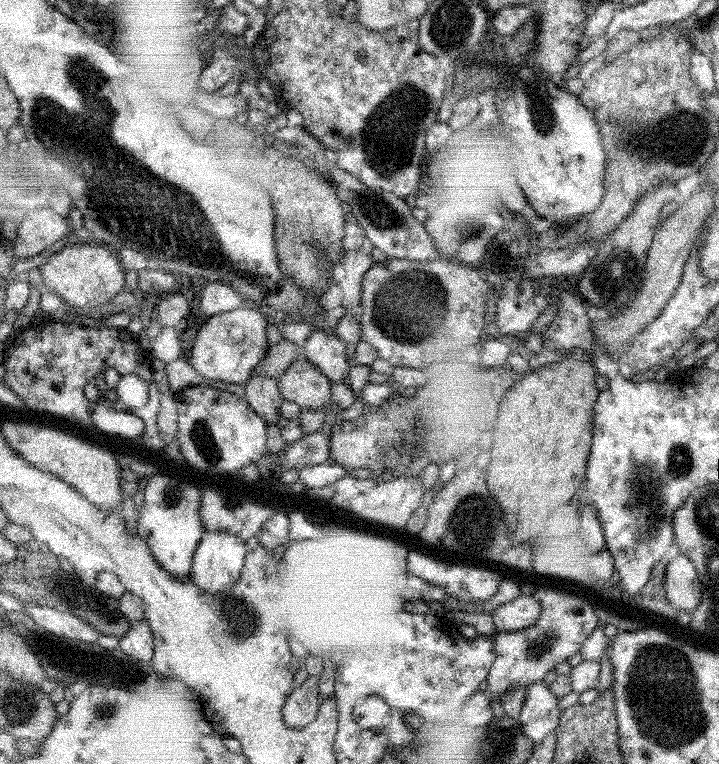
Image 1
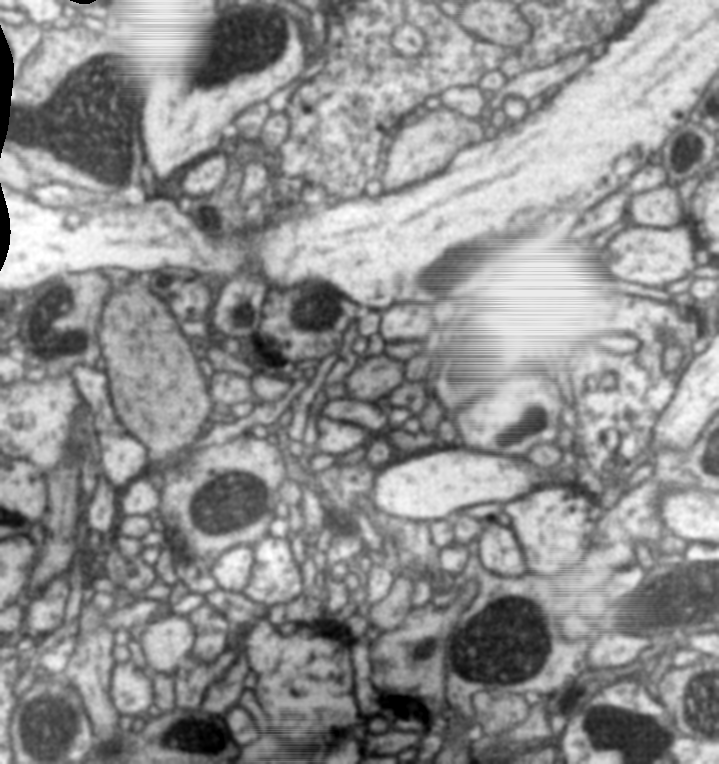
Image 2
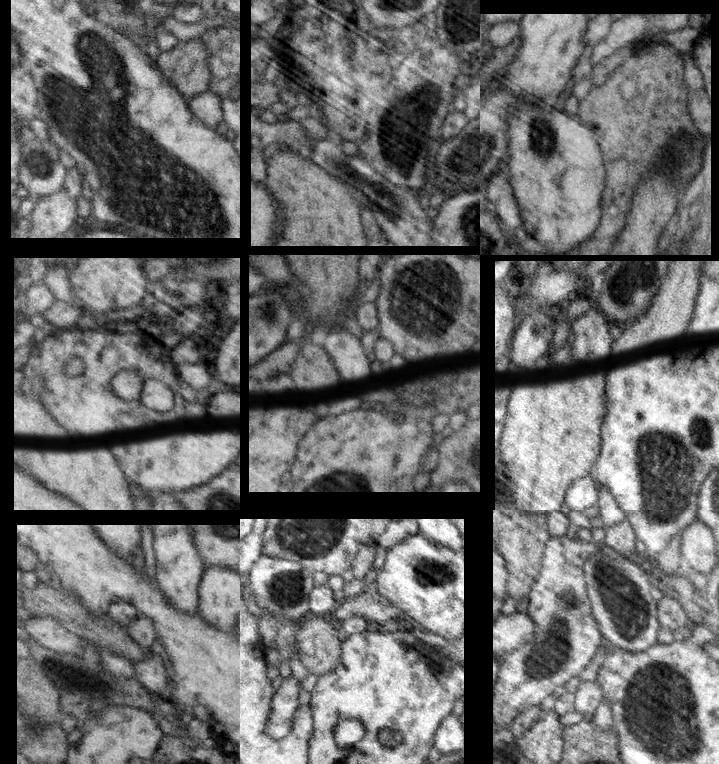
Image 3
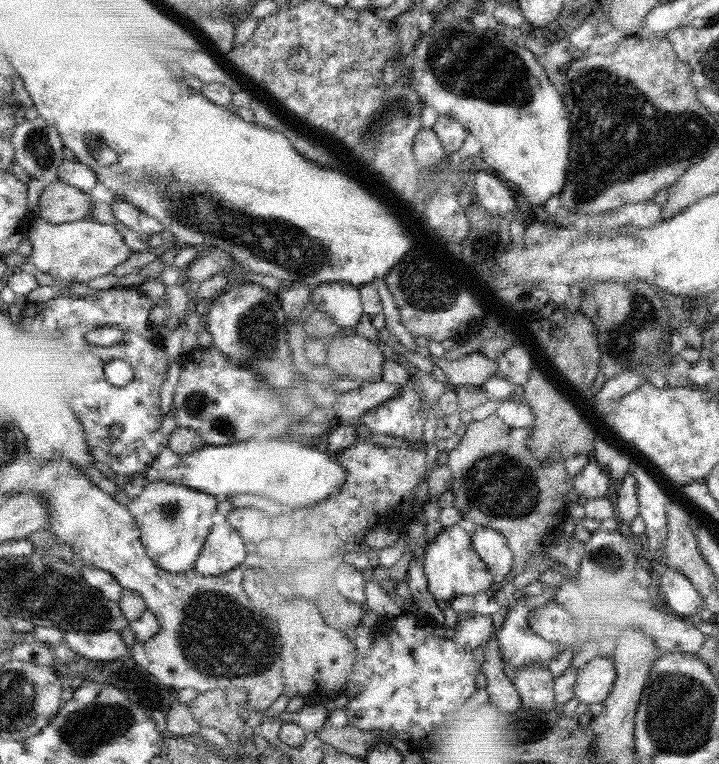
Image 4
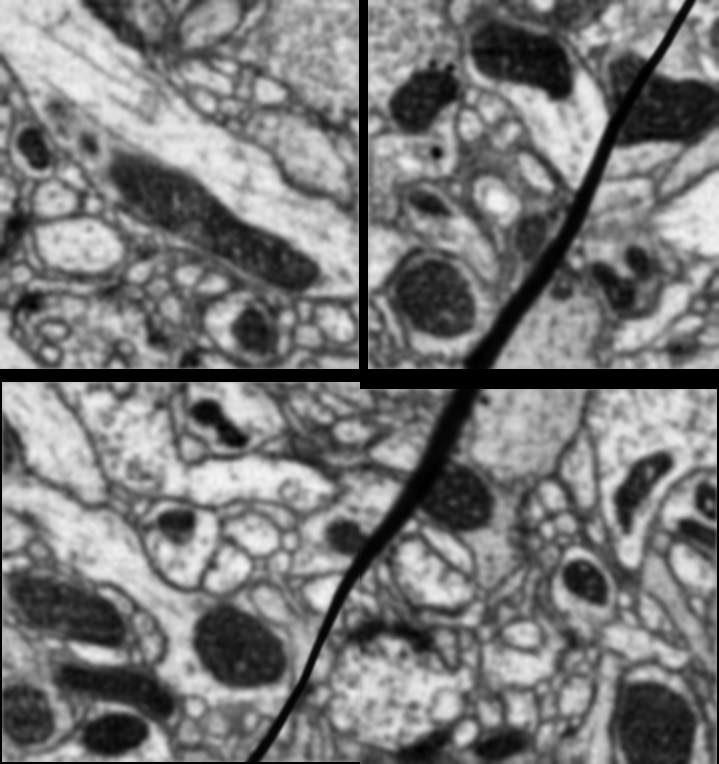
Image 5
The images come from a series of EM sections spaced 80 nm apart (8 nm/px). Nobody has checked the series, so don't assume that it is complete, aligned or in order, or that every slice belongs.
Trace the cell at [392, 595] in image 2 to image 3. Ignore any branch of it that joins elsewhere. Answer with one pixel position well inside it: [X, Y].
[320, 646]

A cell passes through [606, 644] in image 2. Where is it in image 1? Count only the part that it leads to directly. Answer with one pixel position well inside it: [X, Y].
[64, 625]

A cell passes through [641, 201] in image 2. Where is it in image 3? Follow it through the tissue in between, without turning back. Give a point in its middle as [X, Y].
[55, 215]

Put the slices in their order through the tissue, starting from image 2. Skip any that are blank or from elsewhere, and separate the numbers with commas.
2, 4, 5, 1, 3

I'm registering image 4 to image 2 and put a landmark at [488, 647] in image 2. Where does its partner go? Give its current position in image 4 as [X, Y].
[235, 641]

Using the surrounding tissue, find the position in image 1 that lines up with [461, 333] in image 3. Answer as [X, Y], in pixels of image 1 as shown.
[447, 335]

